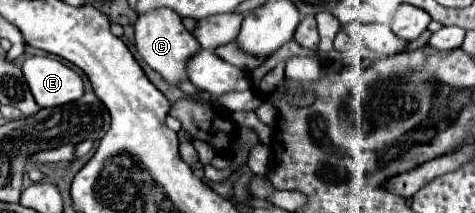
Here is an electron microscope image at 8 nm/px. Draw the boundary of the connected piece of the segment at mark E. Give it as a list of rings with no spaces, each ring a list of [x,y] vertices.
[[[29,56],[21,70],[41,108],[61,106],[83,96],[81,76],[51,56]]]

